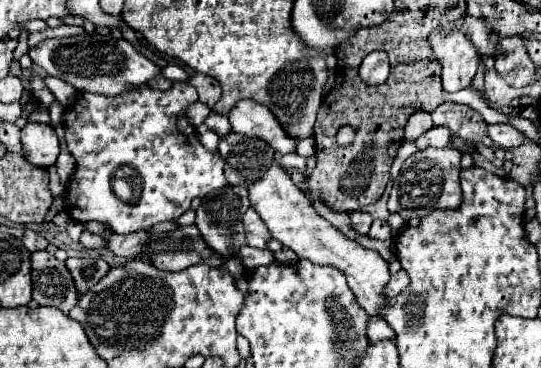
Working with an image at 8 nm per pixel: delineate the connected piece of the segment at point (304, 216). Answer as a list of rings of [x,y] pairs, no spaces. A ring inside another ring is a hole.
[[[274,160],[266,174],[248,186],[248,200],[250,208],[254,208],[264,224],[268,226],[274,240],[282,242],[286,248],[294,250],[298,258],[306,258],[312,264],[328,264],[336,266],[348,276],[348,286],[354,292],[358,304],[370,314],[370,316],[382,316],[382,308],[388,304],[388,298],[384,296],[384,286],[390,280],[388,262],[372,250],[362,248],[358,242],[352,242],[344,238],[330,222],[326,222],[312,206],[310,198],[302,188],[298,188],[284,166],[280,166],[278,160]]]

